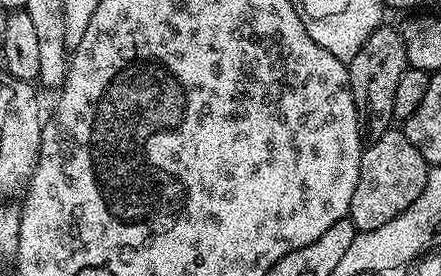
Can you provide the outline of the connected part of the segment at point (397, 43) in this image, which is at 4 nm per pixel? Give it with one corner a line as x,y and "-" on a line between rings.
381,24
377,30
370,32
366,44
358,48
358,56
354,56
346,64
350,92
354,96
354,108
358,112
358,132
361,143
367,144
378,140
387,130
394,126
394,91
398,89
398,80
405,70
409,69
406,56
406,44
402,40
399,29
394,25

